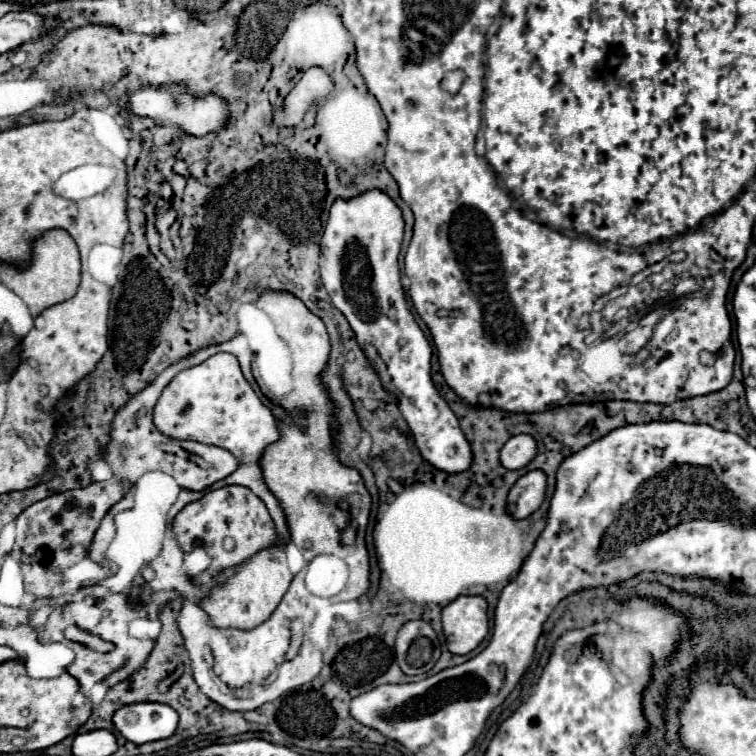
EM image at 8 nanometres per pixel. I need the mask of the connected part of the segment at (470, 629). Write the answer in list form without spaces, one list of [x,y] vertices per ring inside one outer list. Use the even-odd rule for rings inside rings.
[[[463,595],[443,609],[443,633],[451,653],[471,653],[485,639],[487,631],[487,601],[483,597]]]

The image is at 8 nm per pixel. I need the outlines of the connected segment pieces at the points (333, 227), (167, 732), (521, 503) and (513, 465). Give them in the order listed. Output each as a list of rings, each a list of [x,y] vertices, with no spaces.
[[[377,189],[349,201],[337,199],[321,239],[323,285],[333,305],[349,321],[357,343],[379,373],[381,385],[395,395],[421,457],[439,471],[463,473],[471,467],[473,453],[455,413],[431,381],[431,345],[415,323],[401,287],[397,257],[403,225],[399,207]]]
[[[133,703],[113,715],[117,731],[131,743],[149,743],[167,739],[177,731],[179,713],[165,703]]]
[[[529,471],[527,475],[523,475],[509,491],[507,513],[513,519],[529,517],[545,499],[545,485],[547,477],[543,471]]]
[[[515,435],[511,437],[501,453],[501,463],[507,469],[521,469],[535,457],[535,439],[531,435]]]

